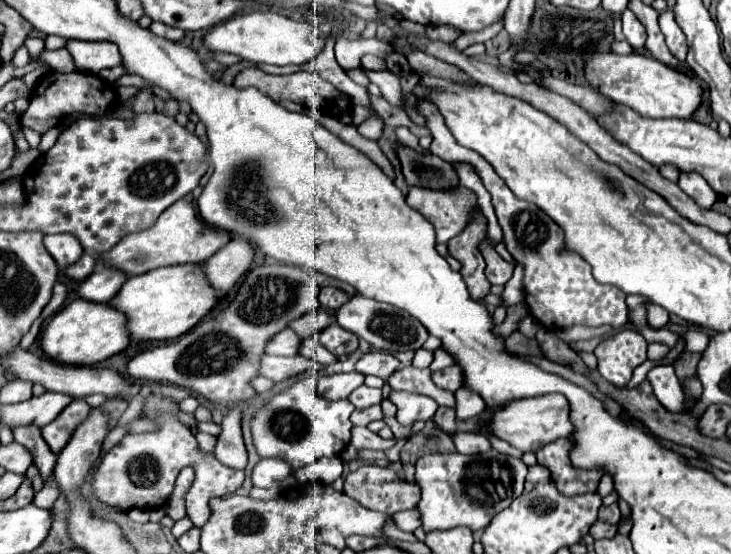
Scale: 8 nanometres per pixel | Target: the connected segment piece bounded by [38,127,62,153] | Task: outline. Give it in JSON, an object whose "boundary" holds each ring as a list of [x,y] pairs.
{"boundary":[[[55,127],[47,131],[41,138],[41,142],[38,146],[39,150],[42,153],[46,153],[55,144],[61,132],[61,127]]]}

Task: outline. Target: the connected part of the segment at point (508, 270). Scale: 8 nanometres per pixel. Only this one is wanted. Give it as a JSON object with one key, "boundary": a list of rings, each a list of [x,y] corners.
{"boundary":[[[490,238],[480,242],[480,252],[486,260],[486,276],[490,280],[490,284],[506,284],[512,278],[514,266],[510,262],[506,262],[496,250]]]}

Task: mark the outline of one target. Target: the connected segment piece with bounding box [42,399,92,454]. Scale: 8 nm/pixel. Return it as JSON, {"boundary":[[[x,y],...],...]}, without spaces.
{"boundary":[[[75,399],[60,412],[60,416],[54,422],[50,422],[48,426],[42,428],[42,438],[54,454],[60,454],[60,450],[68,444],[68,440],[72,438],[74,430],[80,426],[80,422],[84,422],[84,418],[88,418],[90,410],[92,410],[92,406],[86,404],[86,400]]]}

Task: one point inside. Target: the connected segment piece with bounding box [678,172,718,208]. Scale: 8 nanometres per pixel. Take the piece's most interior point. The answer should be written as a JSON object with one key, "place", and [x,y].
{"place":[691,183]}

